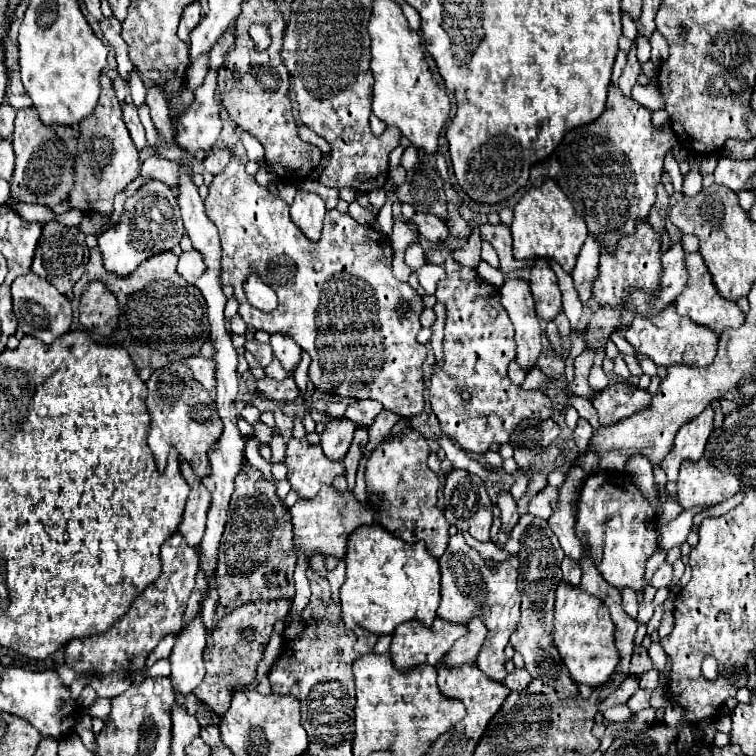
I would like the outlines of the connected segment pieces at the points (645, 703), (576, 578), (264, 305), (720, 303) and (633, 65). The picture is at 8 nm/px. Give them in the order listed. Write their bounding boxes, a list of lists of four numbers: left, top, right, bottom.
[[627,689,651,713],[561,557,581,587],[245,275,277,311],[675,253,745,335],[617,47,641,97]]

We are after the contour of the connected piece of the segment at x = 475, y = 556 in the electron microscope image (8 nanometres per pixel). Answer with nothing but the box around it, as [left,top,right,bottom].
[437,535,521,681]

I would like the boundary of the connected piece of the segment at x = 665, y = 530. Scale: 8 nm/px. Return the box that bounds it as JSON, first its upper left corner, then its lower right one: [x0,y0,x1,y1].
[659,509,701,549]

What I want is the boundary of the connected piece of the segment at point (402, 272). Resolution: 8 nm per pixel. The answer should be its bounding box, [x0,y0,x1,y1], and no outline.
[393,251,411,281]

